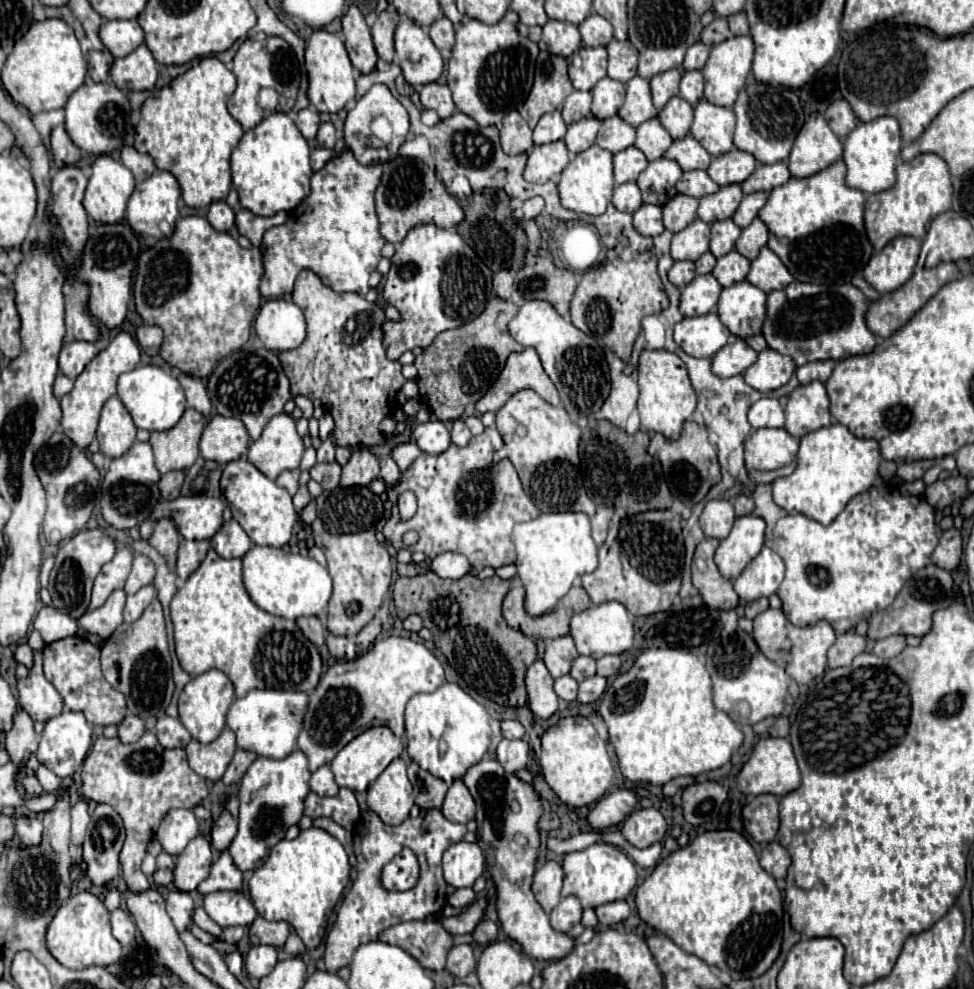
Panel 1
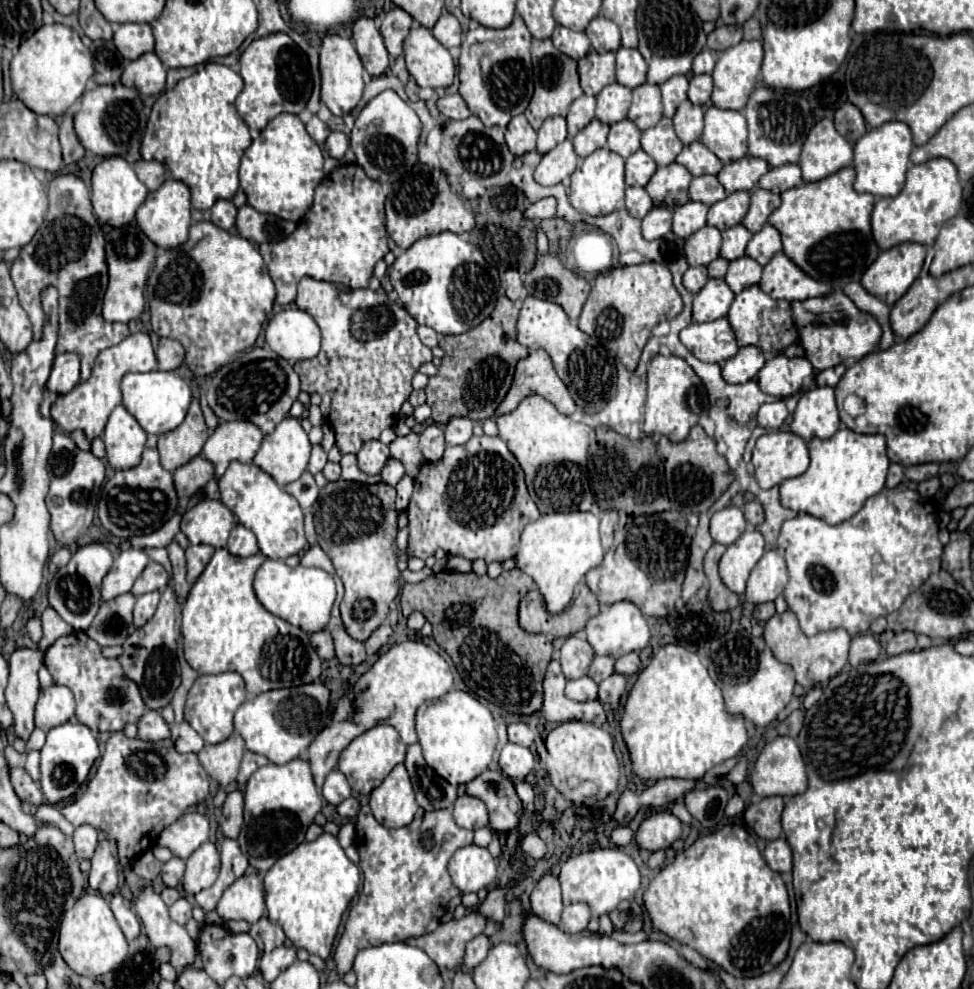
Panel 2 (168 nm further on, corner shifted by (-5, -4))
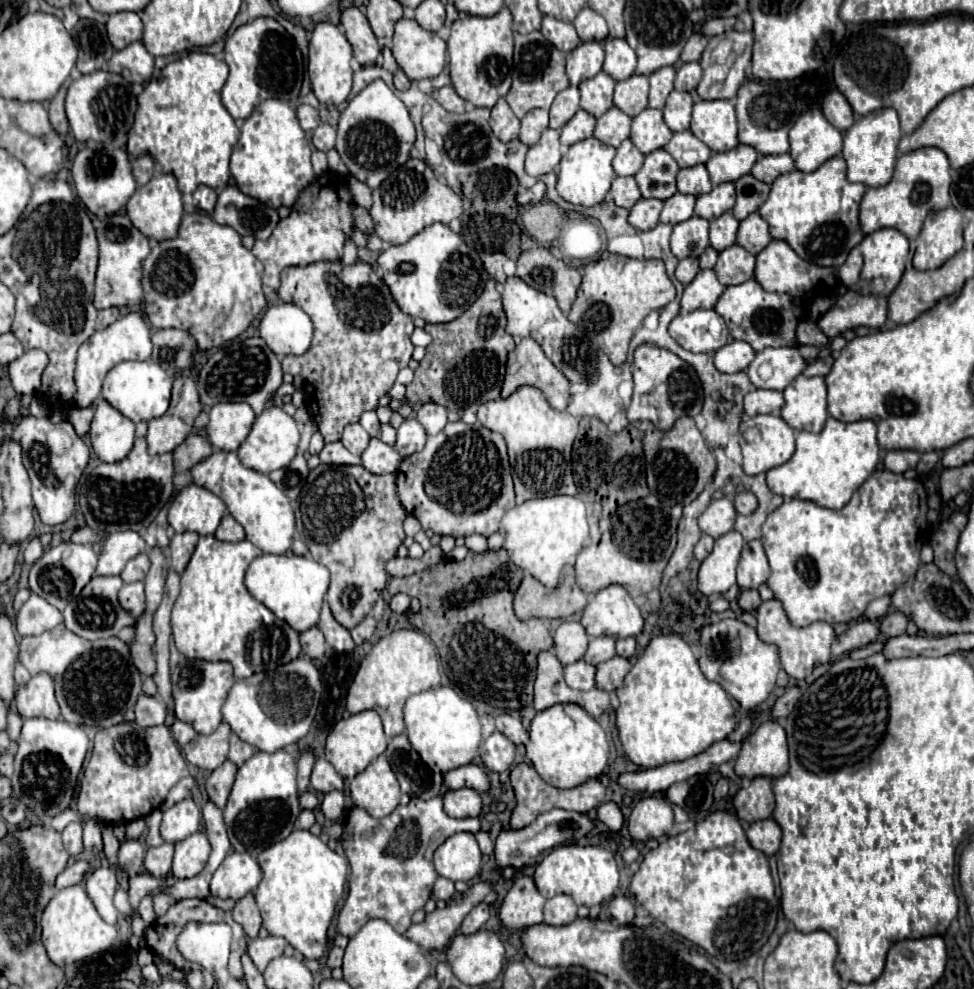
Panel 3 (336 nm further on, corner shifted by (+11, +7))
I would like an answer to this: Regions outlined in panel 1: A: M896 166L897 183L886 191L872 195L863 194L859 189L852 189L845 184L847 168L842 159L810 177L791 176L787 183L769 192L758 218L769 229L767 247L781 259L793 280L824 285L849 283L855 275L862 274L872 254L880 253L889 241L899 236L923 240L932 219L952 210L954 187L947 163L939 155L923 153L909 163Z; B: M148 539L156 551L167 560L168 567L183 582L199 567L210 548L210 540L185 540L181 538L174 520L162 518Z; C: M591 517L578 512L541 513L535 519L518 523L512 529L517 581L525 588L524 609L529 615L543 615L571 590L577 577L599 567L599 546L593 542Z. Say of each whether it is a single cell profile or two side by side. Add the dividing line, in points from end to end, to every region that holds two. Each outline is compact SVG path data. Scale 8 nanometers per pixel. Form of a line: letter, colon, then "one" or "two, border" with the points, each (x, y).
A: two, border (867, 195), (863, 205), (863, 225), (865, 234), (875, 252)
B: two, border (181, 538), (176, 550), (174, 570)
C: one

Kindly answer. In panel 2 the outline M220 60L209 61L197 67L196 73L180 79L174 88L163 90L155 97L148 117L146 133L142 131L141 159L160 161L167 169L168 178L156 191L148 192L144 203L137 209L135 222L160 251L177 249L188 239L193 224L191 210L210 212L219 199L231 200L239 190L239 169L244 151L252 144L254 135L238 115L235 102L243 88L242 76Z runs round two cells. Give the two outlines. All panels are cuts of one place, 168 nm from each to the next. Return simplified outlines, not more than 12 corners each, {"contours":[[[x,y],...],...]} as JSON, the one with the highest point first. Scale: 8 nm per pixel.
{"contours":[[[220,60],[155,97],[141,159],[210,212],[254,135]],[[168,177],[134,221],[160,251],[194,222],[189,187]]]}

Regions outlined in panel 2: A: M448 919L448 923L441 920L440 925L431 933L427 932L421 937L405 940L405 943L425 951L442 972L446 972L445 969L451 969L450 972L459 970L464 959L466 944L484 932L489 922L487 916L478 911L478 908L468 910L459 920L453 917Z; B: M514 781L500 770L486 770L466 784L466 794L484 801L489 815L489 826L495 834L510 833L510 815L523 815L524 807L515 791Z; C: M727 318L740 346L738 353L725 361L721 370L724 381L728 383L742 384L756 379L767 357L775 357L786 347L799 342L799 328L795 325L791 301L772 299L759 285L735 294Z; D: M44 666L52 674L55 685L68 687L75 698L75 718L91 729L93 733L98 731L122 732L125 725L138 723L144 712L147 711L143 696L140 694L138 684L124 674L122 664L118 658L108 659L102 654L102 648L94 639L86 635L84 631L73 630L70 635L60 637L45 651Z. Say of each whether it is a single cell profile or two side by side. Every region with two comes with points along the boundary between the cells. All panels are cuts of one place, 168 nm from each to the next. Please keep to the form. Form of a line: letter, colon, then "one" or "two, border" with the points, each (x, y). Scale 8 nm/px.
A: one
B: one
C: two, border (740, 347), (752, 344), (757, 346), (766, 357)
D: one

